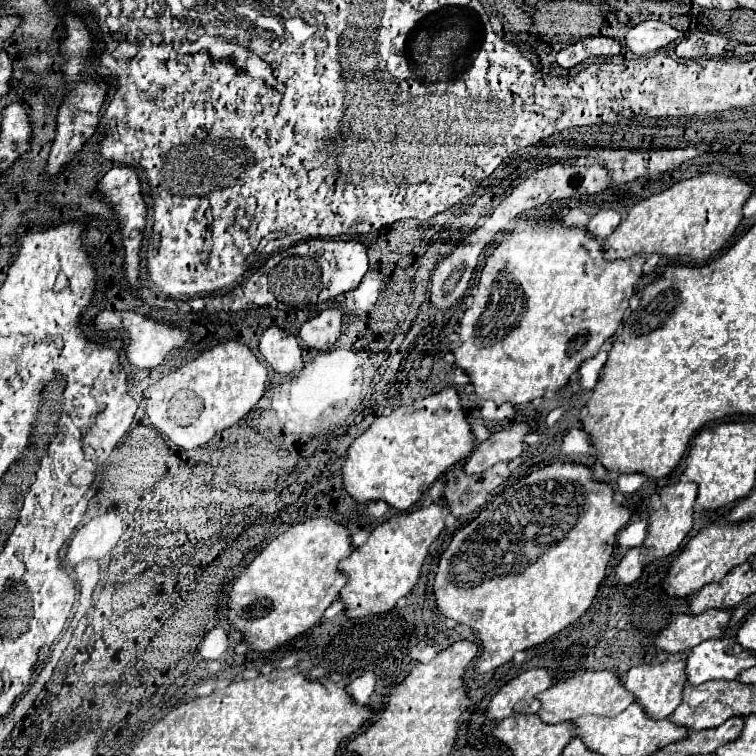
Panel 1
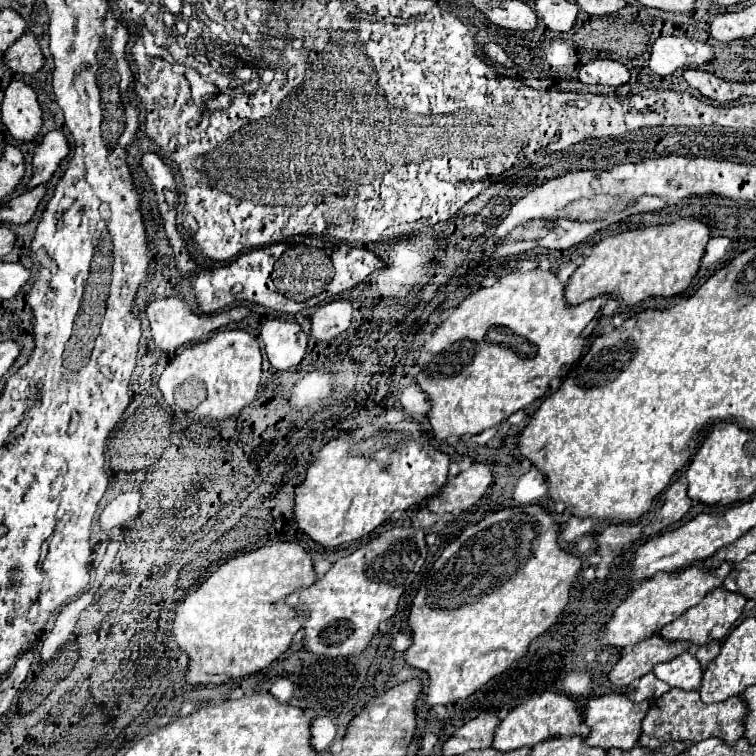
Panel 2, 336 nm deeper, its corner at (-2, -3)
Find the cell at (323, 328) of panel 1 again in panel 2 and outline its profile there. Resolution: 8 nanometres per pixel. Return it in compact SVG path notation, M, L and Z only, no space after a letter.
M334 300L324 306L320 306L312 316L312 338L316 340L332 340L340 336L348 326L352 318L352 304L348 300Z

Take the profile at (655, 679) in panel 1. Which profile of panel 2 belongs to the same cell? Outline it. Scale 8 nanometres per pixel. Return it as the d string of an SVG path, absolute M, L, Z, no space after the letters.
M604 694L592 698L584 708L584 722L590 726L590 736L586 738L588 746L600 746L600 748L634 748L638 744L638 736L642 734L642 720L650 706L650 700L634 702L626 694Z

